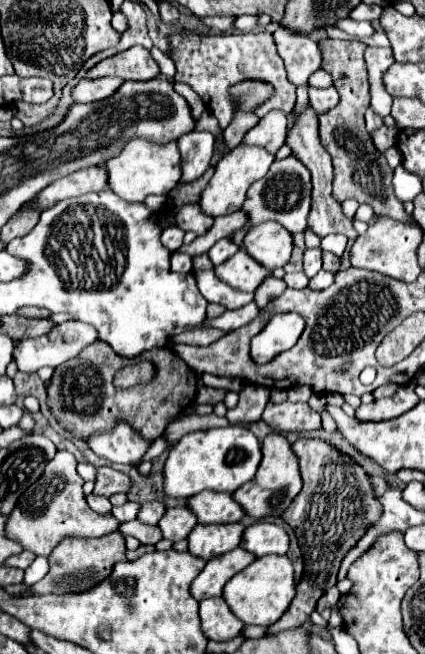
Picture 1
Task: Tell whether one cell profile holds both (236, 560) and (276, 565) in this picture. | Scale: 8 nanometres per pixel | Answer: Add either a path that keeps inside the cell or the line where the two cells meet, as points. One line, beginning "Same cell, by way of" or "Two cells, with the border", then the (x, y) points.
Two cells, with the border (223, 596), (224, 586), (236, 574), (239, 574), (246, 566), (249, 566), (256, 560), (257, 557)

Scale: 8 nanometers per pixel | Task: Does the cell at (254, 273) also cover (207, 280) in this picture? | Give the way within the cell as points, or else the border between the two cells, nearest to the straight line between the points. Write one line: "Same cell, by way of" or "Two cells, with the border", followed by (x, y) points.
Two cells, with the border (214, 269), (218, 278), (227, 282), (230, 286), (244, 292), (255, 293)

